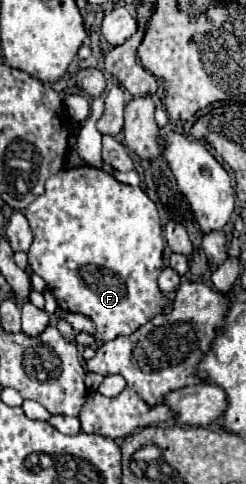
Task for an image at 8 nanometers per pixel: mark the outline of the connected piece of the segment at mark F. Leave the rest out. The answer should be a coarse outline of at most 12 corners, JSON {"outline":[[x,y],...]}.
{"outline":[[92,166],[26,210],[28,262],[96,340],[164,304],[154,202]]}

